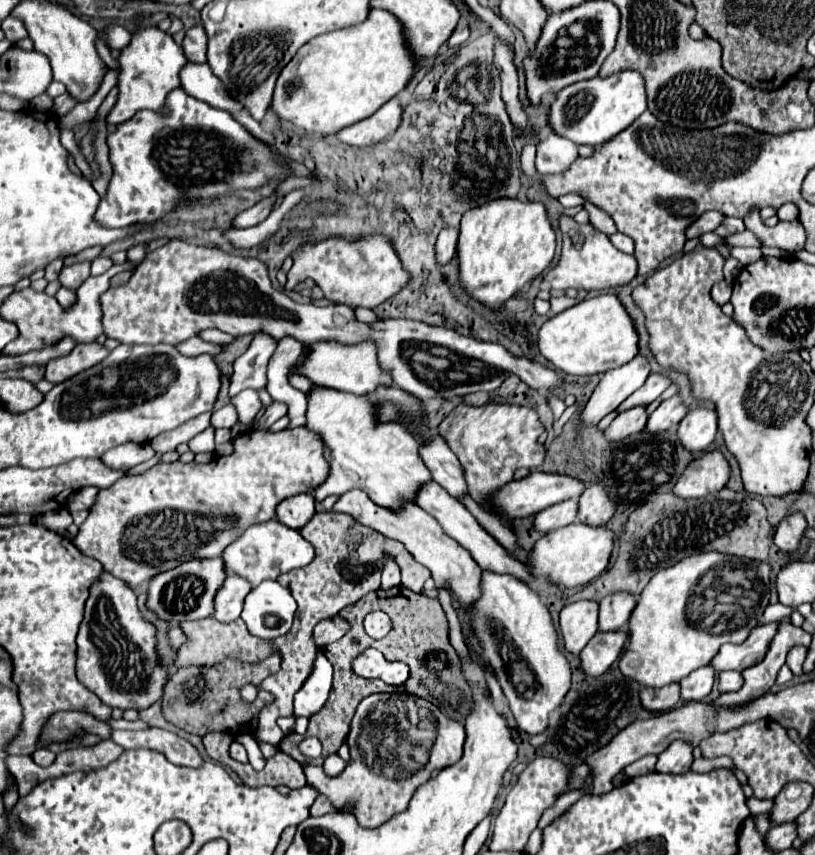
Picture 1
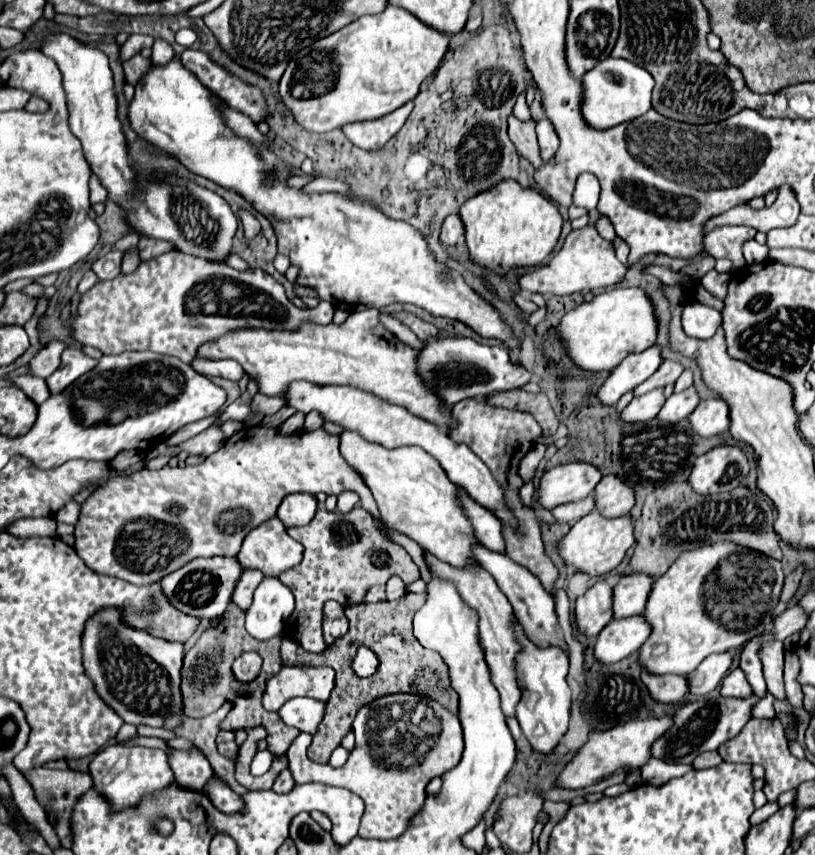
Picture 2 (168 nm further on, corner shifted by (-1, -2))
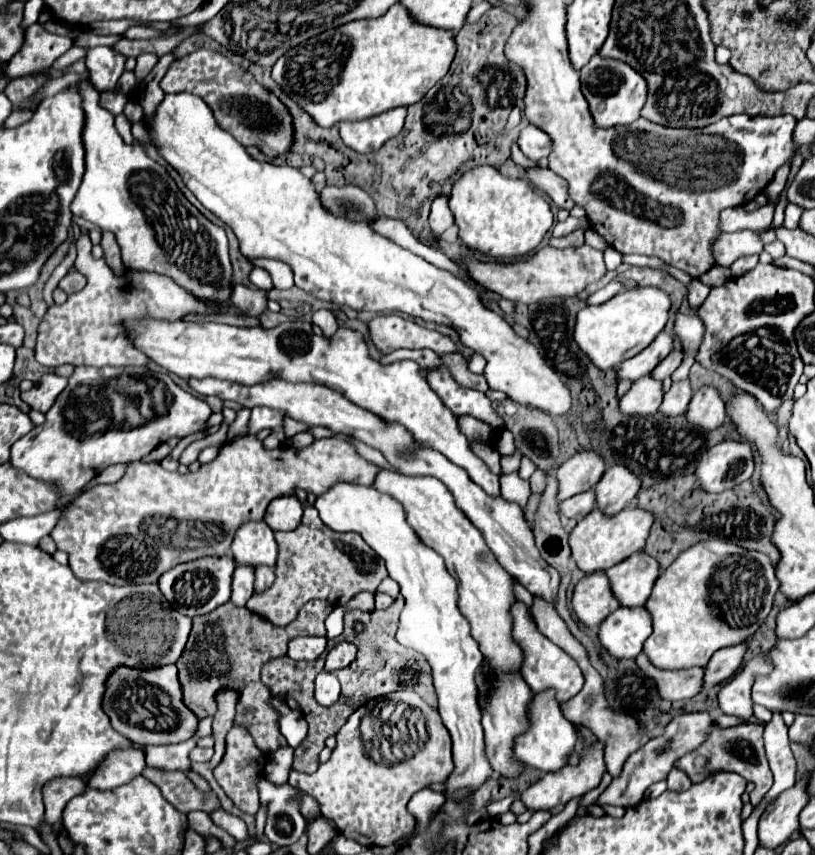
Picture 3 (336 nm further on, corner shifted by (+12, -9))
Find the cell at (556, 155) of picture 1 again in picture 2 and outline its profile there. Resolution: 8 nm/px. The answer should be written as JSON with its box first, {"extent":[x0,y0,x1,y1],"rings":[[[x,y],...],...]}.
{"extent":[535,118,559,162],"rings":[[[547,118],[535,122],[535,132],[537,132],[539,146],[541,146],[541,158],[545,162],[549,162],[555,156],[557,148],[559,148],[559,136],[553,130],[553,124]]]}

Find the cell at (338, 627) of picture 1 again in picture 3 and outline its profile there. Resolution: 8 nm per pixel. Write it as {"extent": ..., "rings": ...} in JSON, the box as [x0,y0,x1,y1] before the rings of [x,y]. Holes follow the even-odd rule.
{"extent":[176,601,332,753],"rings":[[[308,601],[300,609],[298,619],[288,627],[276,627],[270,621],[262,619],[260,615],[254,615],[246,607],[234,607],[232,603],[224,603],[222,607],[218,607],[218,611],[212,611],[210,615],[196,617],[188,643],[184,647],[184,653],[176,661],[184,705],[198,719],[204,719],[216,713],[214,697],[220,689],[238,691],[240,699],[236,705],[234,725],[244,727],[254,737],[262,753],[272,753],[282,745],[286,747],[288,743],[286,739],[282,739],[278,729],[278,715],[268,705],[272,695],[270,695],[270,689],[260,681],[260,669],[266,661],[286,655],[286,647],[292,637],[298,637],[298,635],[326,637],[324,621],[330,611],[332,611],[332,605],[326,601]],[[228,665],[230,665],[230,673],[224,671]]]}

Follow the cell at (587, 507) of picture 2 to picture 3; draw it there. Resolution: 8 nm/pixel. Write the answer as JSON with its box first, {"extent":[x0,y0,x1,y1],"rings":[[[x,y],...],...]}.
{"extent":[558,489,594,521],"rings":[[[592,489],[586,493],[578,493],[558,505],[560,515],[564,515],[568,519],[576,519],[576,521],[586,517],[592,509],[594,509],[594,491]]]}

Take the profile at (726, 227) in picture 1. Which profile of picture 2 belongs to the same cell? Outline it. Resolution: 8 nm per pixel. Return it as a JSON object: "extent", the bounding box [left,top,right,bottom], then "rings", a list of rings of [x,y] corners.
{"extent":[743,240,769,264],"rings":[[[749,240],[743,244],[743,254],[745,254],[745,262],[747,264],[755,264],[755,262],[765,262],[769,256],[769,246],[759,244],[755,240]]]}

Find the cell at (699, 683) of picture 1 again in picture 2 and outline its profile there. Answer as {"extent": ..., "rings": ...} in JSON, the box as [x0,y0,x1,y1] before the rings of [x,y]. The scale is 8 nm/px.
{"extent":[689,652,733,694],"rings":[[[731,652],[711,654],[707,660],[703,660],[695,672],[689,674],[689,692],[691,694],[709,694],[717,688],[717,684],[725,678],[733,664]]]}

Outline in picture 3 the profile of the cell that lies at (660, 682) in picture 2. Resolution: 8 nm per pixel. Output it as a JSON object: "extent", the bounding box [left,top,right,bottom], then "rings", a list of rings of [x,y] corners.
{"extent":[634,655,702,701],"rings":[[[638,655],[634,661],[638,669],[654,681],[658,695],[666,701],[690,699],[702,689],[702,667],[690,667],[682,671],[658,671],[654,665],[648,663],[644,655]]]}

